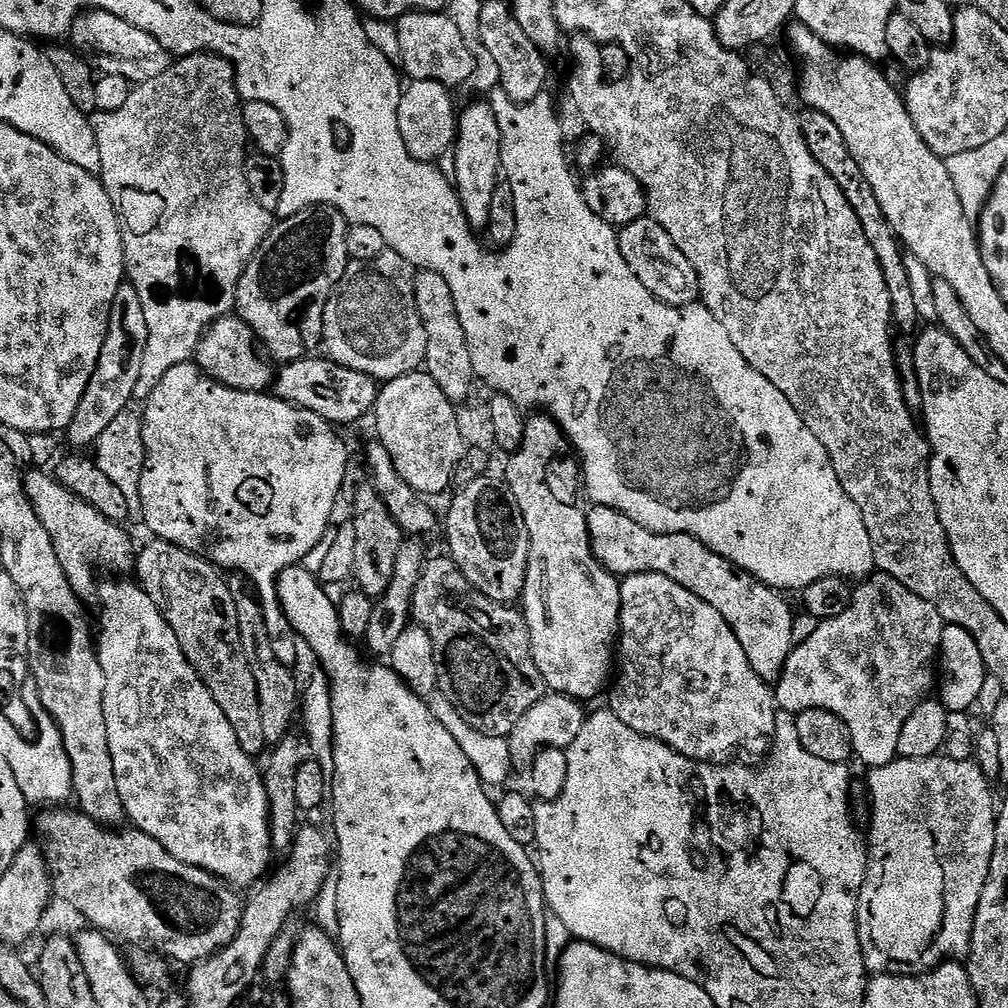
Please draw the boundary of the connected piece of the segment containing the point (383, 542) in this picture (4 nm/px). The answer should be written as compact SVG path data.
M364 486L356 492L352 500L352 576L356 579L355 587L371 598L379 598L386 594L390 586L390 578L394 576L394 562L398 560L400 545L405 543L405 533L400 531L398 522L386 510L386 504L378 498L371 486Z

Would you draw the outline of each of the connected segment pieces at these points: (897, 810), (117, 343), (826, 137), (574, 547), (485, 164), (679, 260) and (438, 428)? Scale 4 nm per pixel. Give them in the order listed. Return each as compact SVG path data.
M945 754L921 760L897 758L867 775L872 825L868 832L866 828L868 873L862 882L856 915L864 964L869 973L881 976L920 976L953 958L967 957L974 914L990 874L998 804L992 801L989 777L975 759L952 761Z
M127 282L120 284L111 302L106 339L102 344L98 366L94 368L86 394L82 396L78 410L74 412L74 418L66 430L68 442L74 447L71 449L86 450L93 447L106 427L120 413L129 409L129 403L133 403L135 399L139 375L142 374L143 355L146 352L148 337L146 312L142 307L138 290Z
M808 108L804 112L799 115L800 129L814 160L834 178L835 185L846 196L846 202L854 210L858 222L862 225L866 242L870 243L874 254L877 255L878 264L882 268L883 278L886 281L886 290L890 295L893 325L898 332L900 330L904 334L915 335L919 331L922 321L918 310L915 309L915 299L911 292L910 278L906 272L903 247L886 220L882 208L878 204L878 198L874 195L873 187L870 186L870 182L867 181L858 162L855 162L854 156L850 154L846 140L842 137L842 130L839 130L838 126L821 111Z
M532 414L526 421L520 448L507 457L506 483L514 494L514 502L518 502L518 510L522 510L530 538L522 611L530 634L534 666L538 666L538 674L542 674L545 685L553 693L589 702L605 691L614 668L614 649L620 634L620 580L607 572L592 553L588 513L585 505L580 505L582 469L567 436L547 414Z
M476 102L464 109L457 117L456 142L452 155L455 160L453 185L459 204L474 230L487 229L490 218L490 205L495 189L500 183L500 164L504 161L501 142L501 130L495 113L489 103Z
M645 218L630 222L625 228L619 229L618 239L622 258L630 270L634 270L638 282L642 282L642 286L646 286L646 290L650 290L650 294L654 294L657 300L675 308L686 308L689 304L697 303L696 271L690 266L686 254L674 246L670 234L662 230L658 221Z
M424 370L387 381L376 399L374 417L379 443L386 446L402 482L425 498L449 491L454 468L466 449L456 412L457 405L448 401L438 382Z

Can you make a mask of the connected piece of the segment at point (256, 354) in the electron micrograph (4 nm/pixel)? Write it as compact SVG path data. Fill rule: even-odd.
M235 314L218 318L204 331L194 362L212 380L234 390L267 393L274 384L273 365L266 359L254 330L250 330L243 318Z

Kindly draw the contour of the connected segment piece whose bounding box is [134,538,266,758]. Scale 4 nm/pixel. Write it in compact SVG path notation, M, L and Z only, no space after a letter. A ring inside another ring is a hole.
M152 538L149 541L135 557L135 579L144 592L154 598L154 606L158 606L166 622L170 622L170 630L174 630L190 666L194 666L198 678L202 678L214 702L222 706L222 714L230 721L238 746L242 746L248 756L259 757L266 745L258 711L258 686L238 638L238 620L227 579L216 565L192 552L167 544L165 540Z

